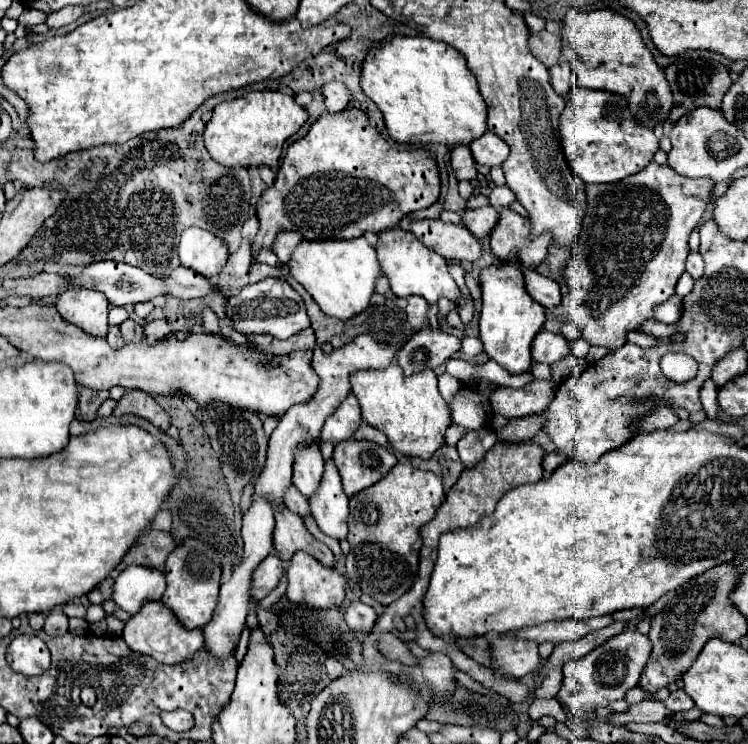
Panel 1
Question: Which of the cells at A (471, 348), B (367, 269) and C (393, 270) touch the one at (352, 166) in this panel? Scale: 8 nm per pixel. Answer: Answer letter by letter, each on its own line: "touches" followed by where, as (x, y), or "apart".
A: apart
B: touches (333, 238)
C: touches (389, 229)

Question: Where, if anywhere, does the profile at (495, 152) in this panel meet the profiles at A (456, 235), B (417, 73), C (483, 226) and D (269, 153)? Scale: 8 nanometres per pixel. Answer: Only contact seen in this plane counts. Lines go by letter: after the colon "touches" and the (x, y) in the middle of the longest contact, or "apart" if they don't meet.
A: apart
B: touches (477, 137)
C: apart
D: apart

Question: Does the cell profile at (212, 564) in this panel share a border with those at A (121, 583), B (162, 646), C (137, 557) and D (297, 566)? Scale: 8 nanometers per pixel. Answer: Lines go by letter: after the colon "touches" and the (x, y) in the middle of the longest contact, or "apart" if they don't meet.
A: touches (166, 584)
B: touches (177, 617)
C: touches (168, 555)
D: apart

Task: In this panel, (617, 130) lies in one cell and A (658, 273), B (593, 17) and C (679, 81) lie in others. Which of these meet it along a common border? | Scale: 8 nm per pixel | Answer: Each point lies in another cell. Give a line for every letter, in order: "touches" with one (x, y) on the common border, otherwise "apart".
A: touches (621, 179)
B: touches (620, 94)
C: apart

